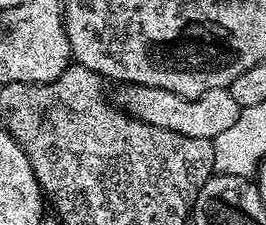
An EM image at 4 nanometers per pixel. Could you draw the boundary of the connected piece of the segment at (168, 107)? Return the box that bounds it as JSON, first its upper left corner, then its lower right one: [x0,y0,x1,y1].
[116,83,241,139]

